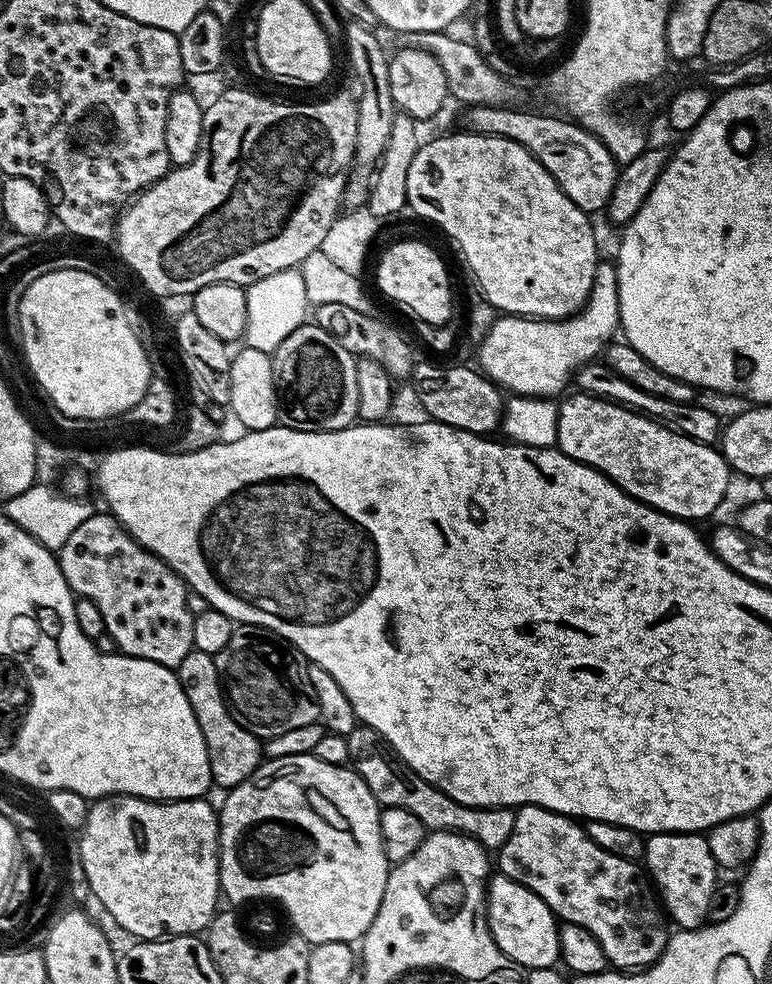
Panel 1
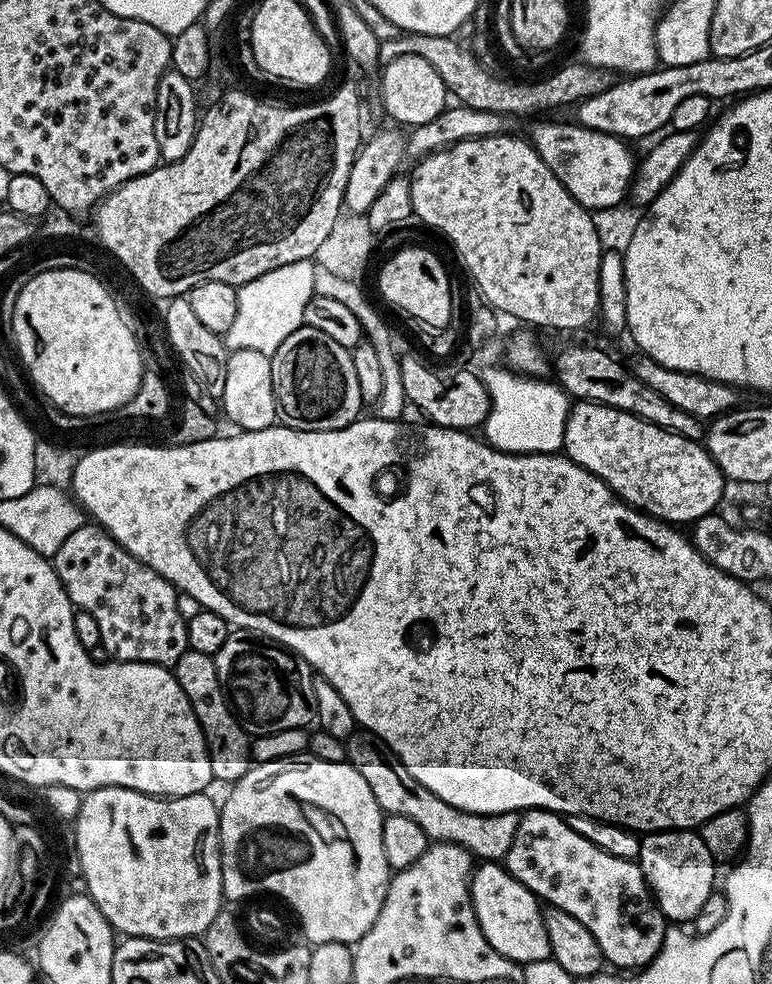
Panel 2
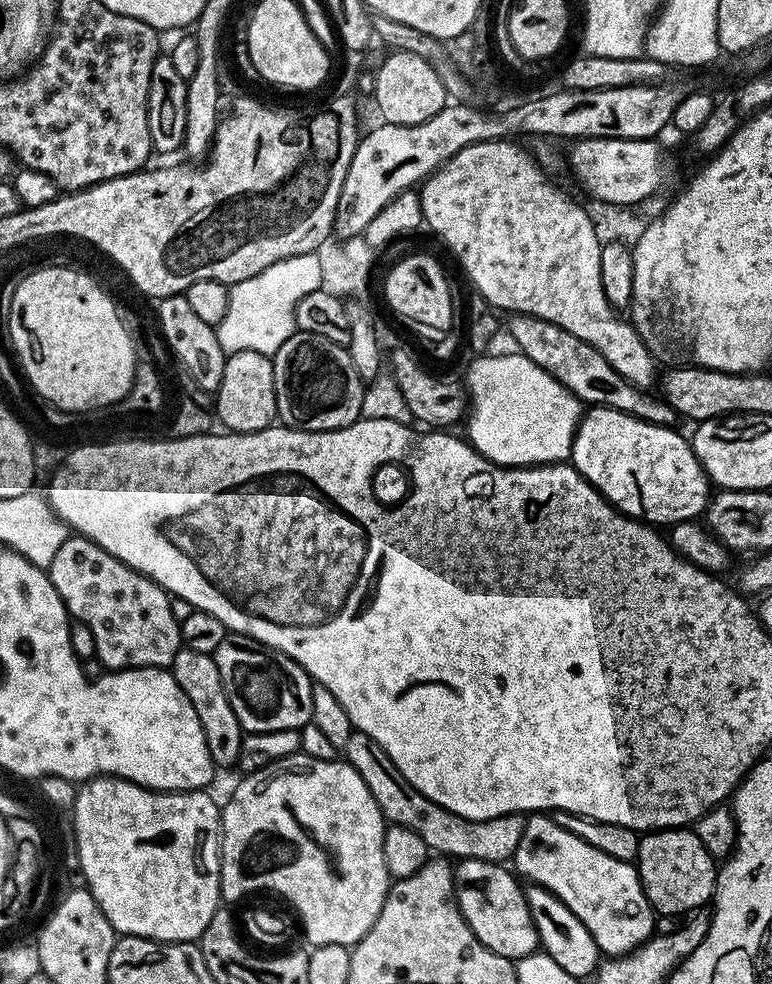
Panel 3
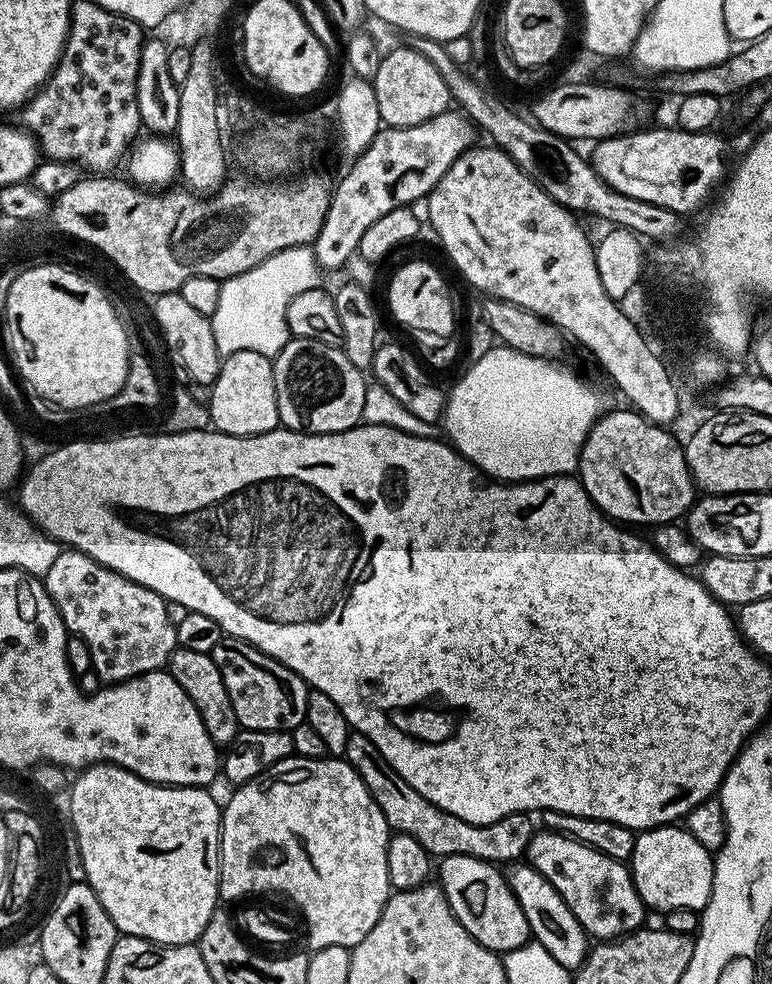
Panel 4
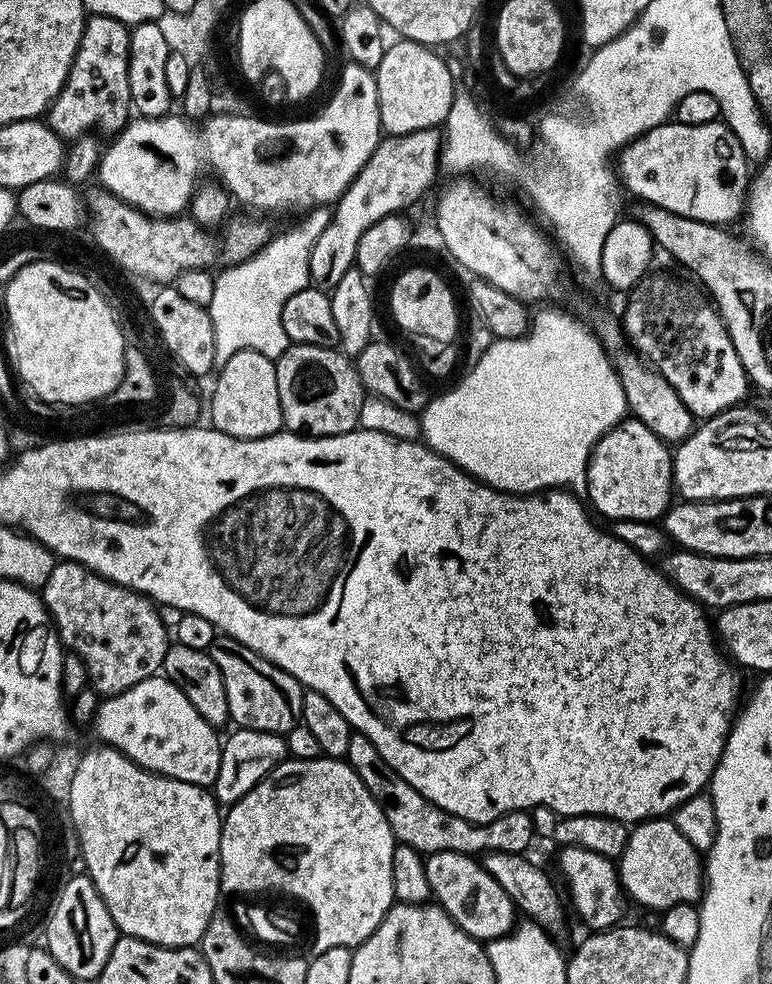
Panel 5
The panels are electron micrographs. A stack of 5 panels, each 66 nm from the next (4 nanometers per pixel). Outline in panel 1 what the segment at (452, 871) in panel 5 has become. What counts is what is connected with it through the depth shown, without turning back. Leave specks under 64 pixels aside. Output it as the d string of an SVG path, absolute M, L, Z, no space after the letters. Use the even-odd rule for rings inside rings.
M496 874L489 879L484 897L484 914L488 918L488 929L502 954L510 958L521 968L556 968L560 960L560 924L558 918L534 894L526 890L509 876Z

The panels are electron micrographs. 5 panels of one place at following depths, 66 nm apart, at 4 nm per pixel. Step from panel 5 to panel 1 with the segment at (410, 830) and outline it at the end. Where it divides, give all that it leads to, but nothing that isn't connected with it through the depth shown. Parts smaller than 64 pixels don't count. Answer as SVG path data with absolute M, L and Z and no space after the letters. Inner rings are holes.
M358 726L348 735L348 764L366 782L377 804L386 808L410 810L420 819L425 829L434 832L461 832L473 836L486 850L499 850L514 830L516 808L475 808L459 804L433 784L428 784L416 771L408 767L392 747L373 728Z

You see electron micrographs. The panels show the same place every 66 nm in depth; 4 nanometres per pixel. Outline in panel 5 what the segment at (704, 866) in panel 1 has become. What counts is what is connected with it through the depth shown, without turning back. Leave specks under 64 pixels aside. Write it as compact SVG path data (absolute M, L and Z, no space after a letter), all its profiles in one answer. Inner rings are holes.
M653 818L642 820L629 831L626 850L618 861L620 884L624 888L629 901L637 900L644 908L663 910L675 904L696 904L701 899L706 887L706 877L702 867L701 853L697 852L682 834L678 834L678 826L674 826L671 818Z

